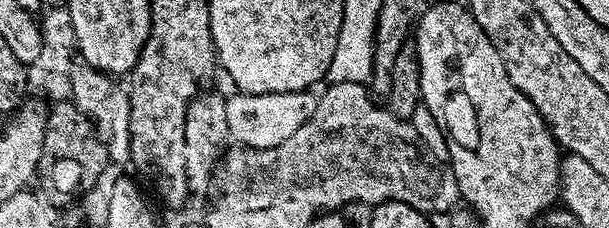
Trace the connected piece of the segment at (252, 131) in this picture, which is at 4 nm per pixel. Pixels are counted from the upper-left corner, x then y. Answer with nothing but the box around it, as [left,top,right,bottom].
[225,90,318,151]

